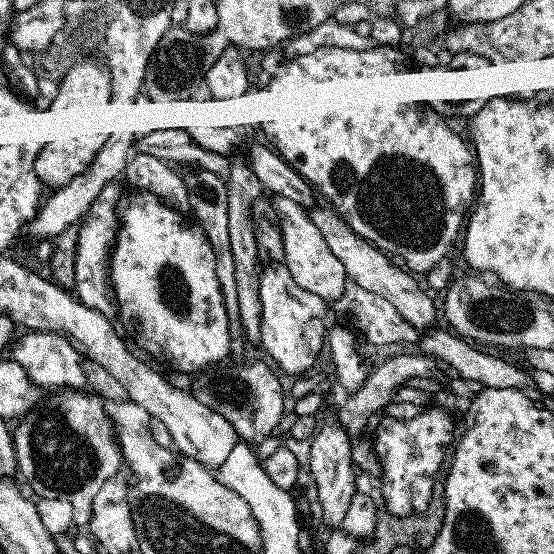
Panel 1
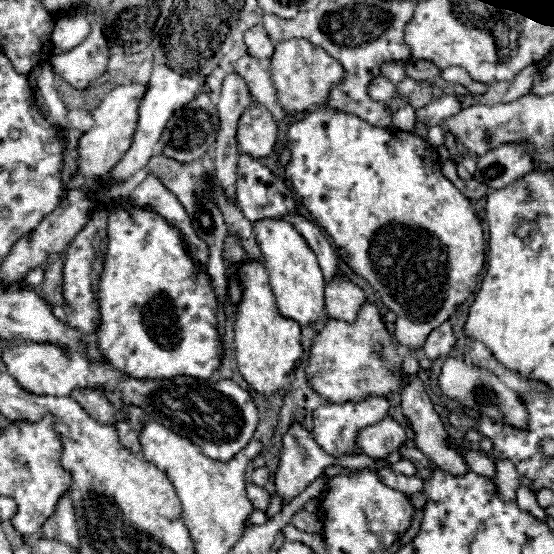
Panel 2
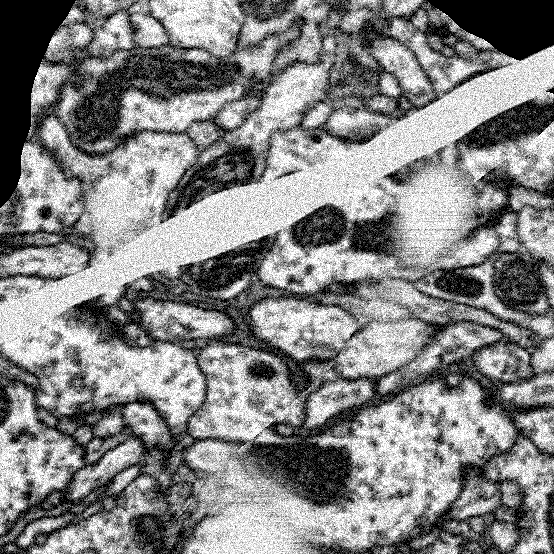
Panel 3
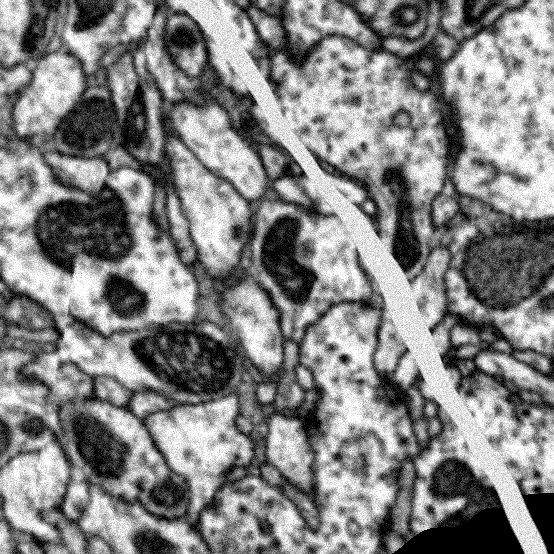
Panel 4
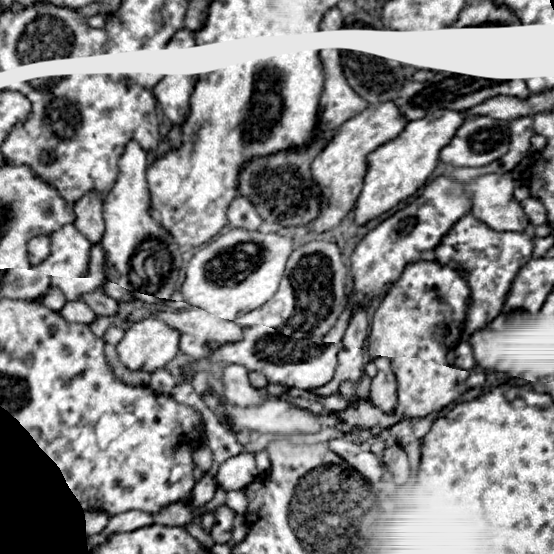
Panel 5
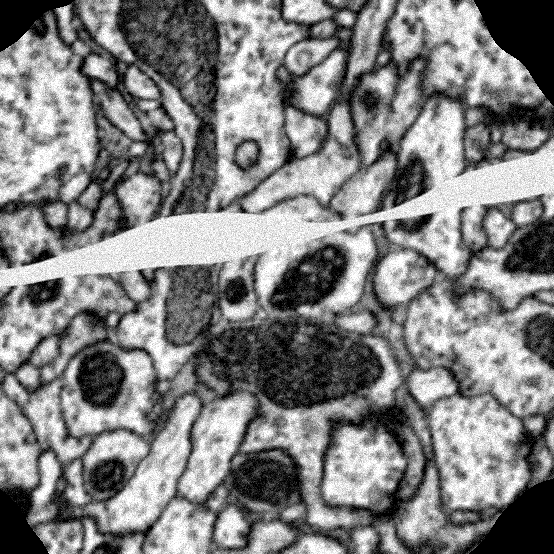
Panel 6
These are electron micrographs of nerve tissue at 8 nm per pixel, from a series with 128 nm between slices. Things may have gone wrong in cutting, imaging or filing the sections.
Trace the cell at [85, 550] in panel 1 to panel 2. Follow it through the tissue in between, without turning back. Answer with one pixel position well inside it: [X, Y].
[43, 549]

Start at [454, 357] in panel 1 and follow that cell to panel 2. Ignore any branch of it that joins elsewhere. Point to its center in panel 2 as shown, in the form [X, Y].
[480, 464]

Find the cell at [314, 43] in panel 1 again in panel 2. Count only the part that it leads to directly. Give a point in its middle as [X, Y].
[363, 33]

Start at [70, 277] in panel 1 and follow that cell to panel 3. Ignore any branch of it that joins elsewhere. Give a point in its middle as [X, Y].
[380, 103]

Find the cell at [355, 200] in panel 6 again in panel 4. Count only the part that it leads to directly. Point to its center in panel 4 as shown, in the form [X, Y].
[289, 450]

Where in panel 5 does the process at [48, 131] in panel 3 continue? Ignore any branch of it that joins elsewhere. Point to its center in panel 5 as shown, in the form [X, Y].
[66, 263]

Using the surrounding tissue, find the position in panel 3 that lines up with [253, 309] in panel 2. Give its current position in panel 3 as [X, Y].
[309, 322]

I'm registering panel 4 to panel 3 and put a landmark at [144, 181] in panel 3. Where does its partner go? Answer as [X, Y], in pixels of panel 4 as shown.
[196, 430]

